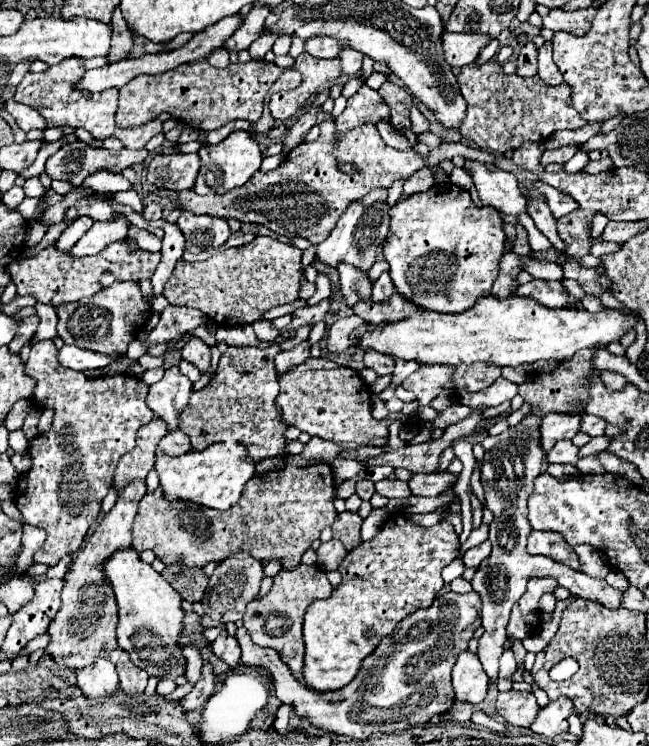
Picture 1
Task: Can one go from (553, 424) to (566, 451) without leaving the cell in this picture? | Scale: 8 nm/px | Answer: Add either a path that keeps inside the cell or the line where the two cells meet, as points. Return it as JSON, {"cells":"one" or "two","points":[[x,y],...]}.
{"cells":"two","points":[[545,454],[549,452],[549,450],[551,450],[552,445],[554,443],[560,442],[564,439],[572,440]]}

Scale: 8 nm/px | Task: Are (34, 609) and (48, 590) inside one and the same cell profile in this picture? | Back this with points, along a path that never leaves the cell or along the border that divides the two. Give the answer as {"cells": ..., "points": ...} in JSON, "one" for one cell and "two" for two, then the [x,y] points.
{"cells":"one","points":[[41,600]]}

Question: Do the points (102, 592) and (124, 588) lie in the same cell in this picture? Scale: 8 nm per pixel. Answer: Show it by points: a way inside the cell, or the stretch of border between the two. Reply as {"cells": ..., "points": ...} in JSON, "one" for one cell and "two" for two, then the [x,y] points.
{"cells":"two","points":[[106,564],[104,565],[105,574],[107,575],[107,579],[109,579],[110,585],[113,587],[116,596],[116,601],[118,604],[118,618]]}

